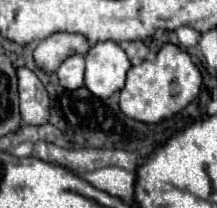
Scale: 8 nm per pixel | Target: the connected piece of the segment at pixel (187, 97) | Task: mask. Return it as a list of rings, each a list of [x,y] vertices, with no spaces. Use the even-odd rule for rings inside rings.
[[[165,45],[153,61],[143,61],[141,65],[127,71],[125,87],[119,93],[119,109],[129,119],[143,123],[159,123],[185,109],[199,95],[199,87],[201,73],[191,61],[189,53],[175,45]]]

